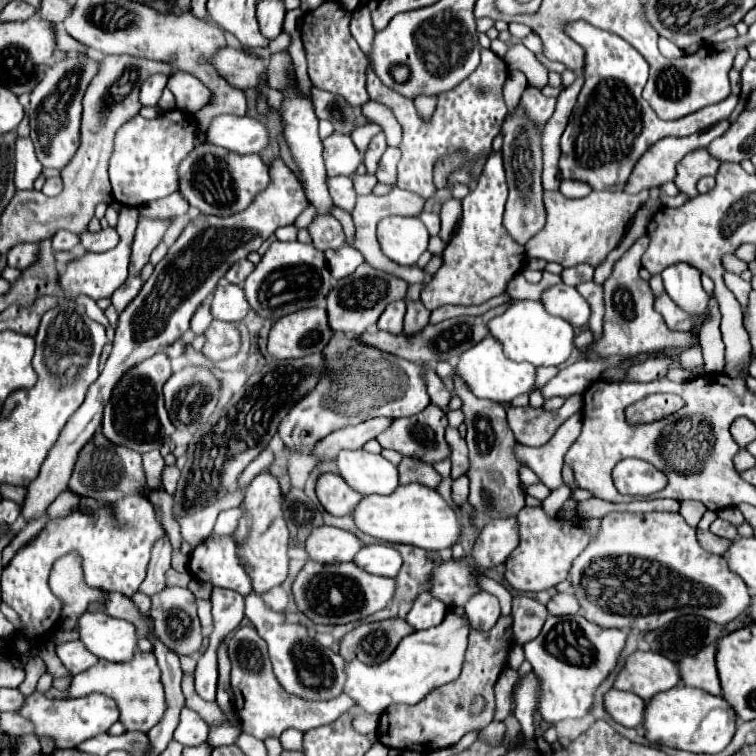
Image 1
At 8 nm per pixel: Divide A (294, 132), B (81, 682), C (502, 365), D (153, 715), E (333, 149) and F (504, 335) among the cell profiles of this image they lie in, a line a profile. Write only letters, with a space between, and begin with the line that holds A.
A
B D
C
E
F

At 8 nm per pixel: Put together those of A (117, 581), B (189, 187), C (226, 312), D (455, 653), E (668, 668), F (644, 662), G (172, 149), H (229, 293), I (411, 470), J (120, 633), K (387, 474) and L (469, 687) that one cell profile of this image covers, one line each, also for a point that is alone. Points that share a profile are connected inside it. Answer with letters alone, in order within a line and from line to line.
A
B
C H
D
E F
G
I
J
K
L

